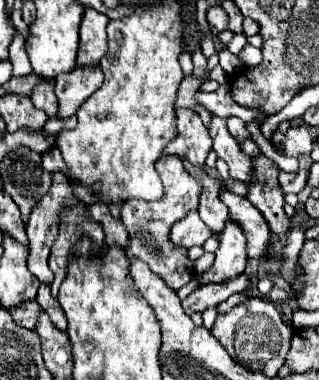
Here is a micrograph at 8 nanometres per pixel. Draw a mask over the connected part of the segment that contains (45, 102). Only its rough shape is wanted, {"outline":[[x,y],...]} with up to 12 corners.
{"outline":[[41,81],[33,87],[31,101],[49,117],[57,113],[53,85]]}

